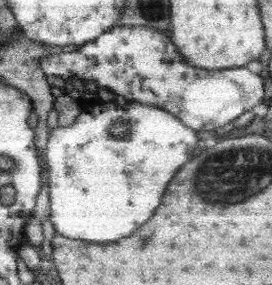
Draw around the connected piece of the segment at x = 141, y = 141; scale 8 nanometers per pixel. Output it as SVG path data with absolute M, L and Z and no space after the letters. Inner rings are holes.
M93 81L93 105L78 94L79 102L85 106L83 113L70 127L56 127L50 135L48 165L50 166L50 220L59 234L71 239L91 241L91 243L113 243L125 237L131 237L139 231L157 211L163 201L163 195L179 173L181 167L193 161L193 151L199 147L199 133L173 112L162 107L151 107L137 101L127 101L127 107L121 107L115 100L103 101L99 95L99 86ZM117 122L132 123L130 142L116 139L112 127Z

